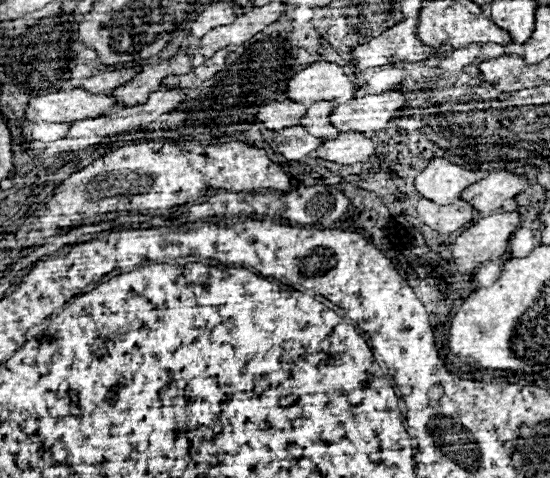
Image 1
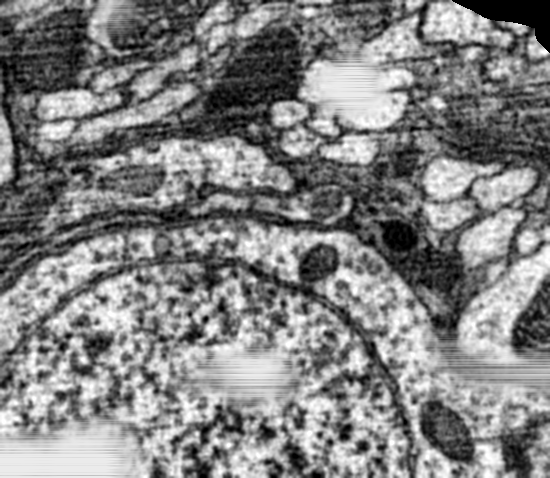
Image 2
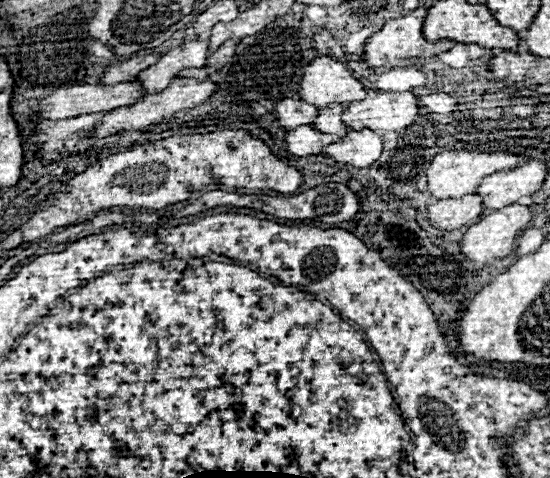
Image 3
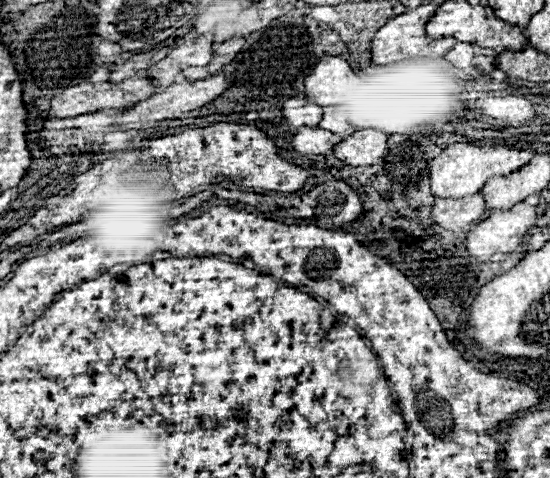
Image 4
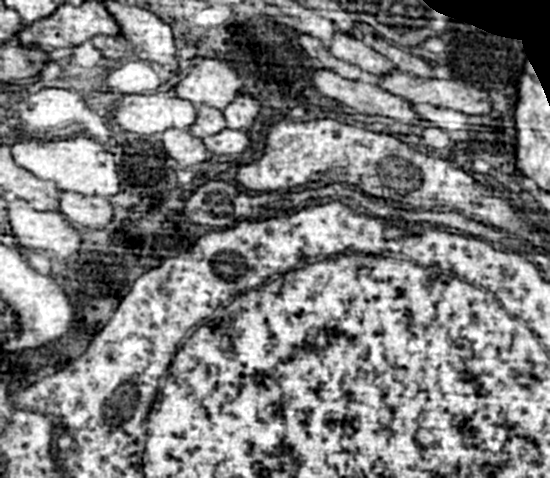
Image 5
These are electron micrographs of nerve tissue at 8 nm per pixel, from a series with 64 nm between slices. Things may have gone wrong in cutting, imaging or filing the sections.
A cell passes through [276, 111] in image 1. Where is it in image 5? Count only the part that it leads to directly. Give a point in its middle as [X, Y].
[239, 115]

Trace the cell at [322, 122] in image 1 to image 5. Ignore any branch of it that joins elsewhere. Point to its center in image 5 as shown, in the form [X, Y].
[209, 121]

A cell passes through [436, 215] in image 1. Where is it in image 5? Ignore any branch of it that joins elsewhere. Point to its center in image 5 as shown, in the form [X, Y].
[94, 212]

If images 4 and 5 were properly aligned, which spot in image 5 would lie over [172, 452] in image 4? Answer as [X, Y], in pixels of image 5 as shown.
[377, 452]

